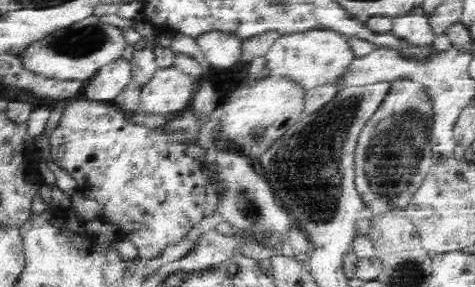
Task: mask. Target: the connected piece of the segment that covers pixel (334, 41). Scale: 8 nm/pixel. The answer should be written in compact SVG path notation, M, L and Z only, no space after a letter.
M325 28L279 35L265 56L268 66L272 69L270 76L284 76L299 81L305 89L328 83L336 74L342 73L348 61L354 59L348 39L338 31Z

